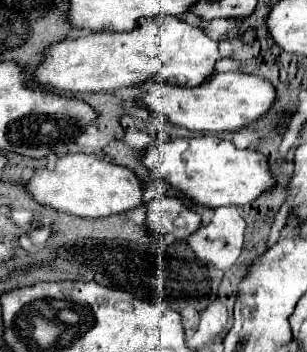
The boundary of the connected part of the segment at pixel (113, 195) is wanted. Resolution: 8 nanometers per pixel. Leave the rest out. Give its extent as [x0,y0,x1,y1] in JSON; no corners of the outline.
[27,153,145,217]

